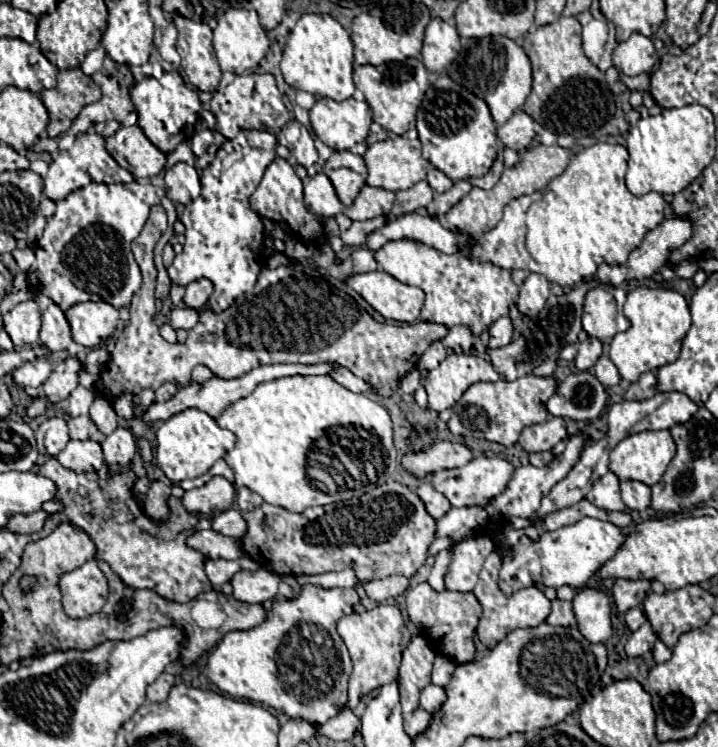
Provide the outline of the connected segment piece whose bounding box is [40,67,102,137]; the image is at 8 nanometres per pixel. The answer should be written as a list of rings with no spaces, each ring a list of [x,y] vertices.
[[[76,67],[76,69],[60,71],[58,85],[50,91],[44,89],[40,97],[50,115],[48,135],[58,137],[60,133],[70,129],[72,121],[86,105],[96,103],[102,95],[100,95],[100,87],[92,81],[92,77],[84,75]]]

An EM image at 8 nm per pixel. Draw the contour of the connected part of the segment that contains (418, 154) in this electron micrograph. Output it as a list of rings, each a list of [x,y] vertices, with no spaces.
[[[390,137],[386,141],[378,141],[368,147],[364,153],[364,161],[368,167],[368,179],[366,183],[372,187],[382,187],[388,191],[400,191],[400,189],[410,189],[418,181],[426,179],[426,171],[430,163],[422,157],[422,145],[418,139],[408,139],[408,137]]]

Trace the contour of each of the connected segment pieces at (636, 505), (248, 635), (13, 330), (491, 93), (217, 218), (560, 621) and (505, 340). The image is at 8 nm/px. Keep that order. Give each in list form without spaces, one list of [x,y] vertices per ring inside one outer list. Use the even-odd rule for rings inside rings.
[[[622,481],[620,483],[622,501],[628,509],[646,511],[650,507],[650,487],[640,481]]]
[[[312,583],[302,585],[300,595],[294,599],[274,599],[264,623],[246,631],[226,633],[220,639],[208,657],[210,681],[232,697],[268,705],[288,717],[302,717],[312,725],[324,725],[328,719],[336,717],[348,701],[348,677],[352,671],[352,661],[344,641],[336,633],[336,623],[344,615],[354,613],[358,603],[360,597],[354,589],[324,589]],[[320,637],[328,637],[328,641],[320,643]]]
[[[34,299],[18,303],[12,311],[4,315],[4,329],[16,347],[30,345],[38,341],[40,331],[40,307]]]
[[[484,37],[484,39],[464,39],[462,51],[456,61],[446,71],[454,81],[464,85],[468,91],[484,99],[490,107],[496,125],[502,125],[512,117],[512,113],[524,105],[532,89],[532,69],[530,59],[520,45],[508,37]]]
[[[240,131],[236,139],[226,141],[218,149],[220,153],[200,177],[200,197],[184,207],[180,219],[186,227],[184,251],[174,257],[168,275],[178,285],[188,285],[188,281],[202,277],[210,279],[214,293],[210,295],[208,307],[214,313],[226,311],[240,295],[248,293],[262,271],[262,219],[252,213],[248,199],[260,183],[264,169],[275,159],[277,144],[275,135],[268,131]]]
[[[554,599],[552,601],[552,613],[546,619],[548,625],[564,625],[564,627],[576,627],[576,617],[572,611],[572,603],[570,601],[560,601]]]
[[[500,317],[492,329],[489,330],[489,342],[490,348],[499,348],[508,345],[512,341],[512,321],[510,317]]]

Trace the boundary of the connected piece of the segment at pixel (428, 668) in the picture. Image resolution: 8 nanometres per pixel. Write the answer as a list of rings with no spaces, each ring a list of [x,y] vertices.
[[[420,635],[412,637],[410,645],[402,653],[402,665],[398,673],[404,715],[410,715],[412,711],[418,709],[420,691],[430,683],[434,659],[436,659],[436,653],[430,649],[428,641]]]

